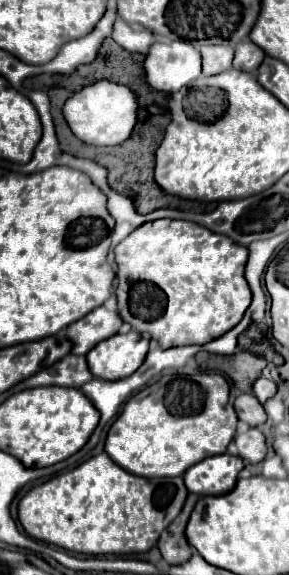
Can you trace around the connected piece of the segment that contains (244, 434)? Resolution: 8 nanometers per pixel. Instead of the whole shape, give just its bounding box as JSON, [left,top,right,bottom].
[227,416,267,464]

